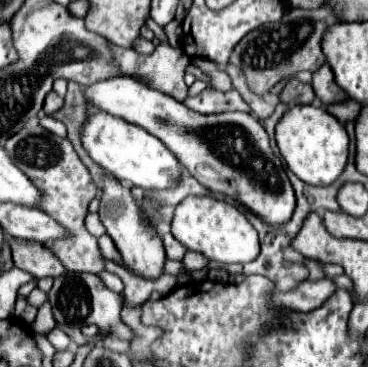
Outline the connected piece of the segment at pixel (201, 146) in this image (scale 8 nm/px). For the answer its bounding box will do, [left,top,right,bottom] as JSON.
[84,77,296,227]

